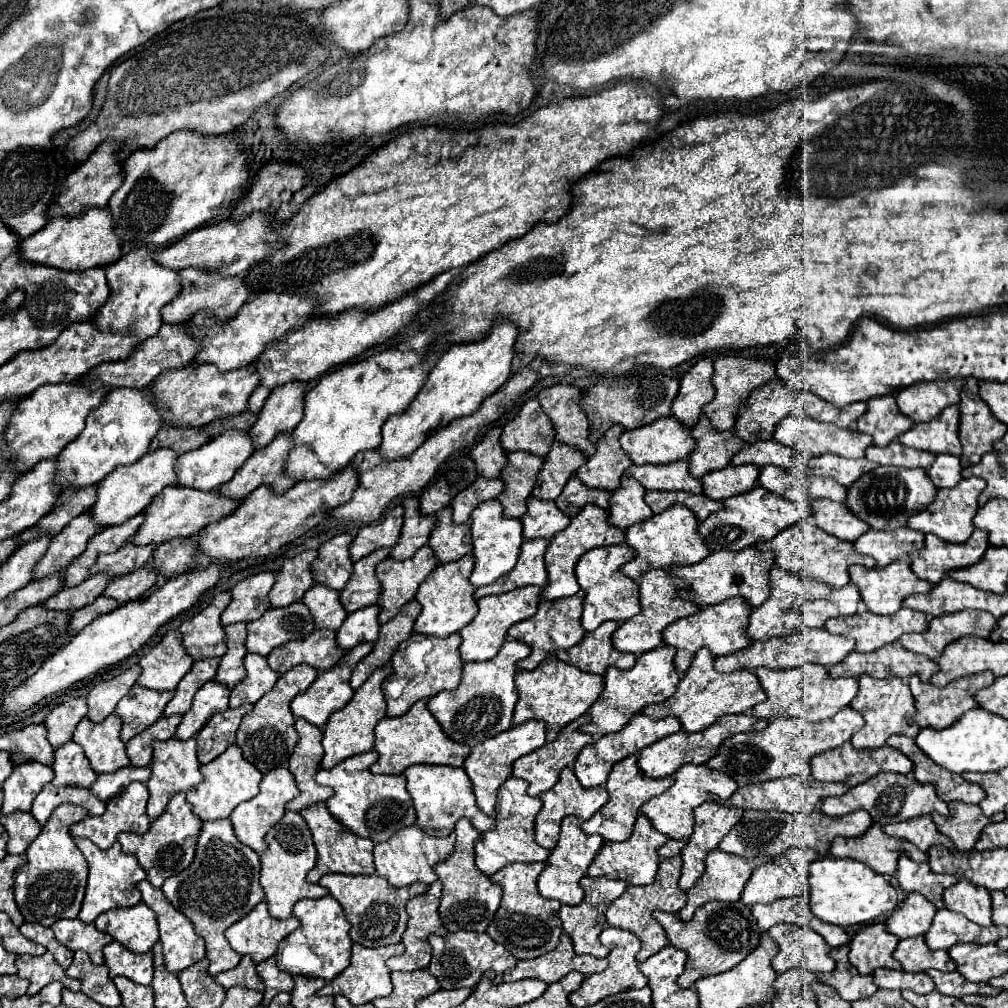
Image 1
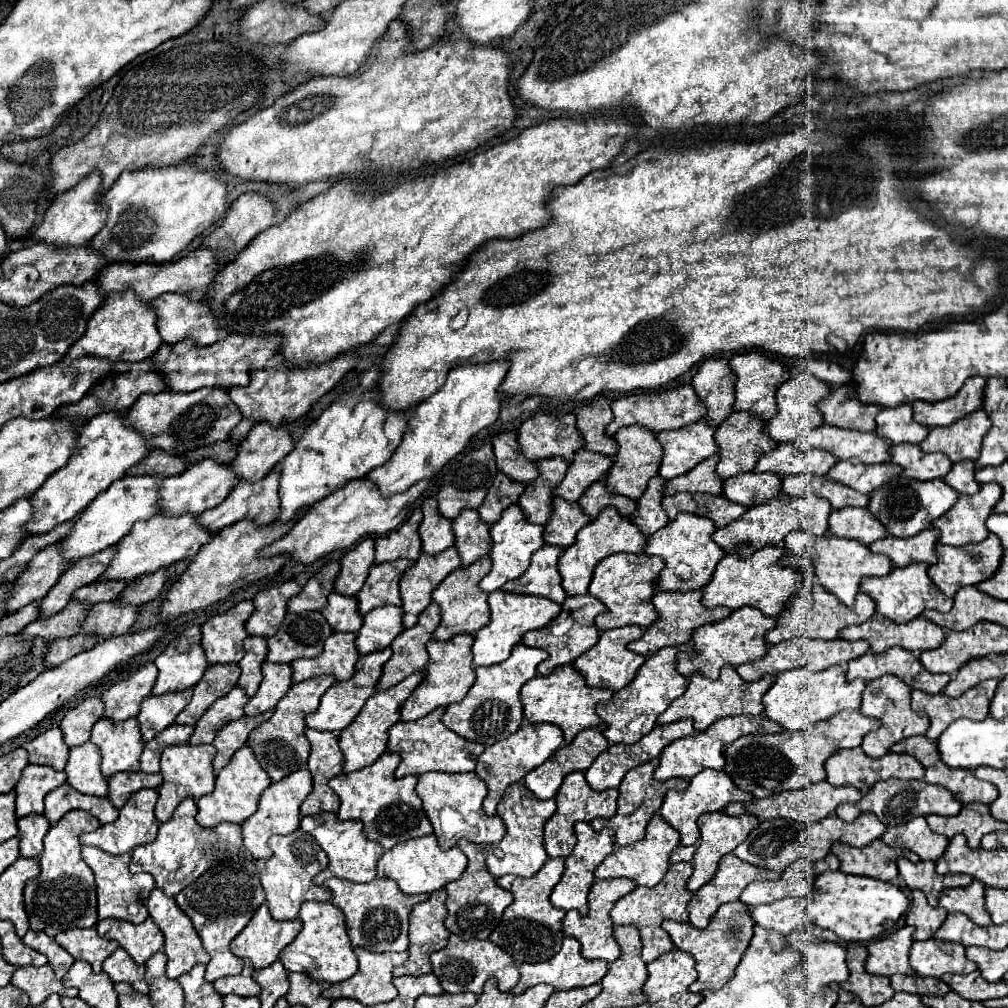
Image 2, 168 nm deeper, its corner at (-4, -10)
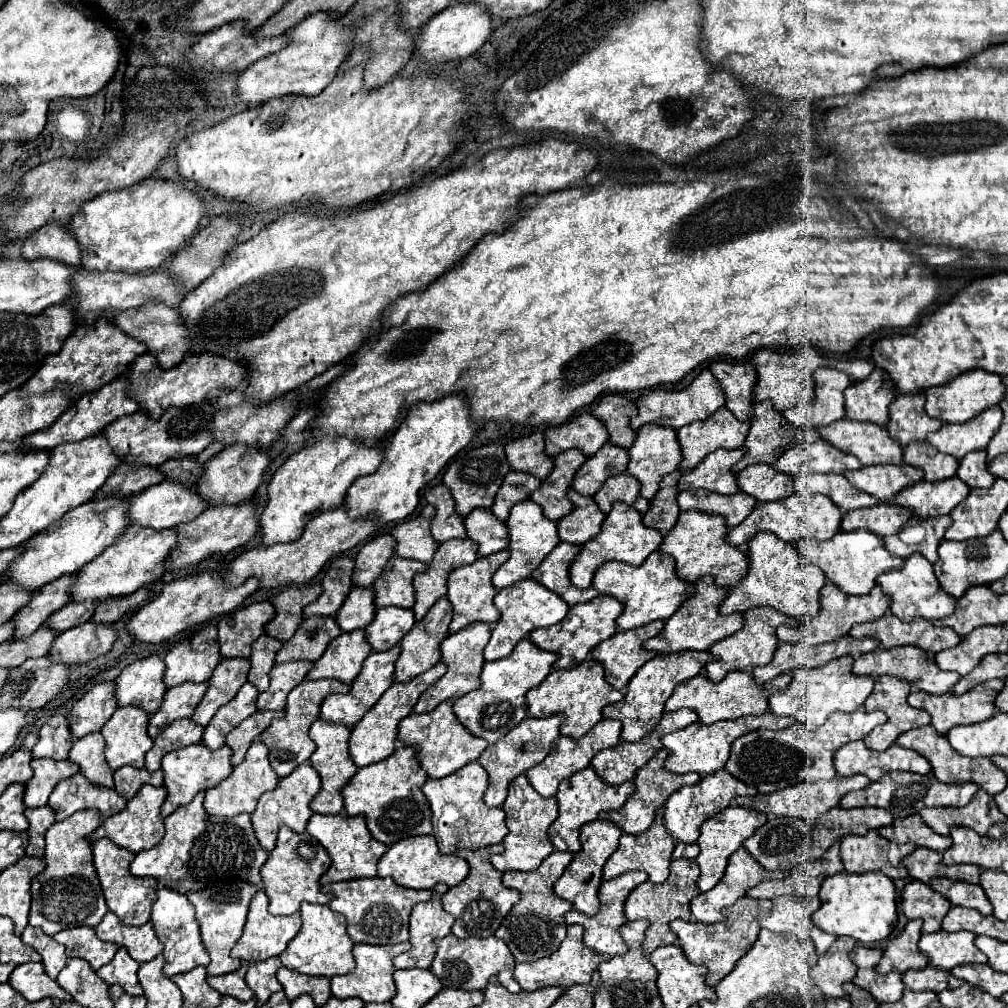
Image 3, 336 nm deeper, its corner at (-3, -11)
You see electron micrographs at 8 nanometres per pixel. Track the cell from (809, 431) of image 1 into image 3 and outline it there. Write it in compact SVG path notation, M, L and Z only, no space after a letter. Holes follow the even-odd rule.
M839 419L831 425L817 427L823 441L835 445L845 453L853 453L861 465L881 465L881 463L903 463L903 449L893 441L885 427L875 423L857 423Z

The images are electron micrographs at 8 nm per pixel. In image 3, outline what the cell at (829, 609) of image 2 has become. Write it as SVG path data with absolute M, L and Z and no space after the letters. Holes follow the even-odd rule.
M829 581L823 585L821 589L821 609L817 613L817 617L813 617L807 623L801 623L799 627L779 627L777 629L777 639L781 643L795 643L795 641L803 641L807 645L819 645L819 643L831 643L837 641L839 637L847 635L851 625L855 623L867 623L867 621L875 621L879 617L883 617L887 613L889 601L883 595L881 587L873 587L867 595L861 597L851 597L845 593L839 593L839 589L835 585L831 585Z

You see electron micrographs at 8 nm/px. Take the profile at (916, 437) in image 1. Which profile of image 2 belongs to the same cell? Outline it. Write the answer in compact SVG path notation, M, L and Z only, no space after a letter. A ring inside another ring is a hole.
M976 410L972 416L944 428L930 428L930 434L920 444L924 452L944 452L952 462L976 460L984 434L992 428L986 410Z

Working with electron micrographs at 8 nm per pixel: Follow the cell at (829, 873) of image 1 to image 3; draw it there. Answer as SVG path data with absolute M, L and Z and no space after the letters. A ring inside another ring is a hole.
M841 871L837 875L831 875L823 881L819 899L821 899L821 907L813 913L813 923L819 929L837 937L845 935L861 943L875 943L875 941L883 941L897 923L895 885L887 875L879 871L871 871L863 875L861 873L851 875L847 871Z

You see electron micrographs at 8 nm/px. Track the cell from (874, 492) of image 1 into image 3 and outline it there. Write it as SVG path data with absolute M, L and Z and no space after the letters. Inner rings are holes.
M951 477L937 483L917 481L915 485L901 489L901 493L895 495L889 503L903 509L911 509L913 517L927 519L927 517L949 515L951 509L959 505L967 495L969 487L957 477Z

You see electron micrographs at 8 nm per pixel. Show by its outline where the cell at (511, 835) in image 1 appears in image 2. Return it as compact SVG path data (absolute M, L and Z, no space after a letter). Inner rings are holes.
M516 782L516 784L508 786L504 798L498 802L498 816L506 822L506 836L498 844L500 850L504 852L504 856L500 860L486 860L488 870L492 872L494 878L500 878L504 874L514 874L514 876L528 878L544 866L544 862L548 860L548 854L544 850L544 838L542 838L544 830L542 828L554 812L556 812L556 802L552 798L540 806L540 800L522 782ZM514 790L520 790L522 800L512 800Z

